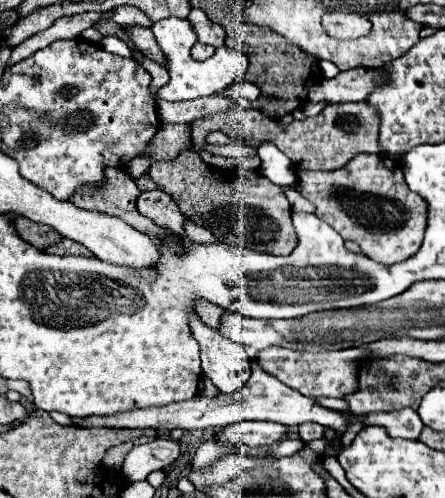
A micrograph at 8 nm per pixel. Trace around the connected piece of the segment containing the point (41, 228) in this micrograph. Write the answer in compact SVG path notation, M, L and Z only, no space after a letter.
M9 216L9 222L15 226L17 234L19 234L25 242L33 244L33 246L39 248L39 250L43 250L43 248L47 248L49 244L53 244L53 242L59 240L59 234L57 234L53 228L49 228L49 226L45 226L45 224L31 222L31 220L25 220L23 216Z

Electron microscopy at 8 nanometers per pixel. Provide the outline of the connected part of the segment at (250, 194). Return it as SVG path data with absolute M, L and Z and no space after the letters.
M195 150L181 152L171 162L155 162L149 168L151 180L167 192L181 212L195 224L209 228L219 240L287 256L297 246L291 224L291 204L281 186L275 186L261 172L209 168Z

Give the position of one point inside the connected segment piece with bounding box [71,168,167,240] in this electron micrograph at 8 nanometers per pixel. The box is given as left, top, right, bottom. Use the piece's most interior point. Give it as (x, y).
(118, 198)

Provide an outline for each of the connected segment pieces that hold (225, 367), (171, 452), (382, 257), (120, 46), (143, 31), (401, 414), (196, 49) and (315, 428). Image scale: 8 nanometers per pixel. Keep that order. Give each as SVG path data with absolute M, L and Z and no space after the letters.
M193 312L191 330L201 346L201 368L223 394L233 394L251 376L251 360L245 350L225 340L219 330L205 326Z
M157 438L135 446L125 456L121 472L129 482L145 480L149 472L171 466L179 458L179 454L181 454L179 442L169 438Z
M359 154L341 170L299 172L301 194L317 206L315 214L345 240L355 240L363 254L381 264L397 264L413 256L423 244L427 204L411 192L401 168L387 156Z
M104 36L100 41L100 46L104 50L122 57L130 58L133 55L127 44L117 36Z
M137 26L137 28L129 28L127 32L129 32L129 38L131 38L133 46L137 46L149 60L165 66L165 54L163 54L161 48L157 46L151 28L141 28L141 26Z
M403 408L397 412L367 414L363 428L367 428L367 426L383 426L389 432L389 436L409 438L409 440L417 440L423 430L423 422L413 408Z
M197 42L195 46L193 46L193 50L191 50L191 56L195 58L195 60L207 60L207 58L211 58L215 54L215 48L213 46L207 46L207 44L201 44L201 42Z
M301 424L299 426L299 436L303 442L311 442L311 440L321 440L325 436L325 430L319 424Z

